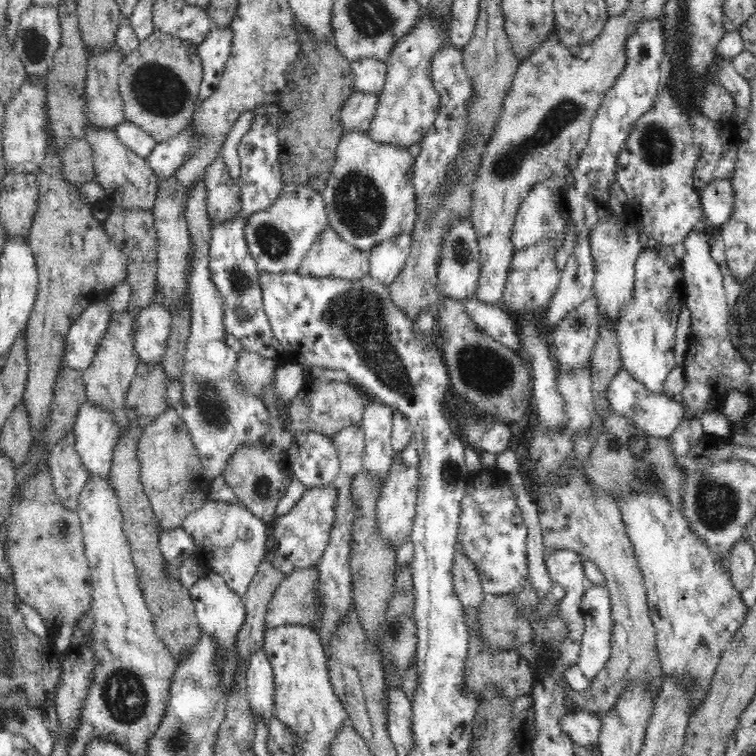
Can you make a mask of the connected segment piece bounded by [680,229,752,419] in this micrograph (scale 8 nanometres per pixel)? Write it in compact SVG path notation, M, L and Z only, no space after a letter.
M701 229L691 230L689 235L682 242L683 255L680 258L681 267L684 273L684 286L686 290L685 304L690 309L691 315L691 333L686 352L683 369L685 370L686 384L681 395L683 396L684 405L688 409L690 418L696 418L696 411L700 409L720 409L723 406L725 394L730 389L738 389L742 393L750 391L748 377L752 372L750 363L744 361L740 353L736 352L736 348L732 347L732 337L728 324L731 316L728 310L727 298L723 284L723 269L718 265L714 258L710 255L710 244L708 234Z

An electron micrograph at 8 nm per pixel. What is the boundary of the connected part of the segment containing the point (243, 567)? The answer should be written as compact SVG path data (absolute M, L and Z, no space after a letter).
M207 499L183 522L184 530L194 539L194 556L202 568L218 573L231 591L244 596L266 554L266 523L258 520L240 502L232 504Z

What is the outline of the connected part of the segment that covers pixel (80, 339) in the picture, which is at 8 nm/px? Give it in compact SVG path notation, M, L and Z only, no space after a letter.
M104 301L94 302L69 328L62 364L84 372L91 366L96 348L108 330L116 312Z

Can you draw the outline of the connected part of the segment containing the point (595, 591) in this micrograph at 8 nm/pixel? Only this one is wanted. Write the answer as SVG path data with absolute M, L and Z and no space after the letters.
M589 584L582 596L585 631L577 662L585 678L592 682L610 658L612 647L611 600L608 589Z

